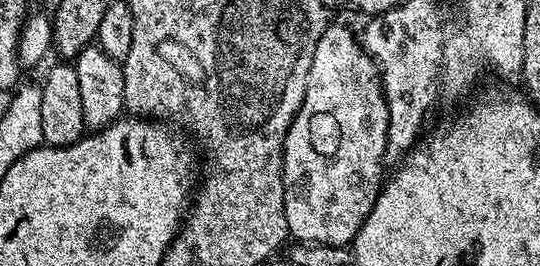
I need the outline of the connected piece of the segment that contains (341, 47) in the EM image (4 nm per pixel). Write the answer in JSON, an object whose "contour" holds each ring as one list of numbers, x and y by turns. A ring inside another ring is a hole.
{"contour":[[327,25,326,31,320,36,316,44,316,52,312,52,312,68,308,72,308,84,304,92,304,98,292,124,286,133,286,146,282,149,282,179,284,180,284,212,290,229,289,237,302,244,315,246,345,246,353,243,356,232,364,224,368,212,374,207,374,201,378,199,378,191,384,185,384,173,382,174,382,162,386,158,386,141,388,140,388,128,390,117,388,116,388,104,386,103,386,91,382,89,382,76,371,54,362,49,362,43,346,26]]}

